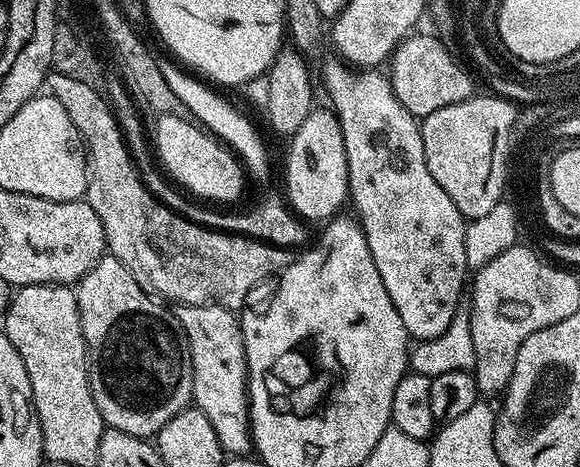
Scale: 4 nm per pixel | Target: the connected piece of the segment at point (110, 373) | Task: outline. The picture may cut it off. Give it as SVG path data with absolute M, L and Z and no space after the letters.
M108 253L102 255L98 263L79 280L75 290L85 348L89 354L91 397L95 397L95 405L99 405L106 428L114 427L140 439L157 436L171 417L193 403L191 353L182 324L167 308L156 303L158 300L142 286L132 271Z

